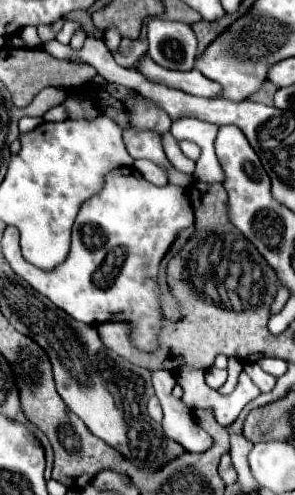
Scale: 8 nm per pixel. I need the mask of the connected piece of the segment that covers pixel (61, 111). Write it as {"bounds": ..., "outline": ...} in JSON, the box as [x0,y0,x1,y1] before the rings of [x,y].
{"bounds":[43,105,69,121],"outline":[[[57,105],[57,107],[49,109],[43,119],[45,121],[65,121],[65,119],[69,119],[69,111],[65,105]]]}

